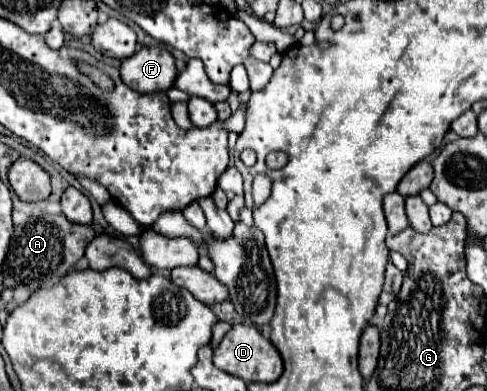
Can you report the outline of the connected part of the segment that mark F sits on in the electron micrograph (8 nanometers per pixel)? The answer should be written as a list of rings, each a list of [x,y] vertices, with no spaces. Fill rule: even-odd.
[[[142,47],[120,65],[122,81],[138,93],[168,91],[176,79],[174,57],[164,47]]]

